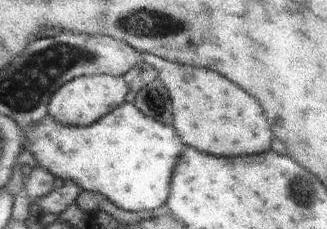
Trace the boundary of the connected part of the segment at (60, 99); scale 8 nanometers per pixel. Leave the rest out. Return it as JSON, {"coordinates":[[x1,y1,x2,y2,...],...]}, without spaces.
{"coordinates":[[112,75,82,76,64,83,51,98,47,115,66,125,89,126,99,121,103,115,110,114,115,107,124,103,128,85,123,76]]}

